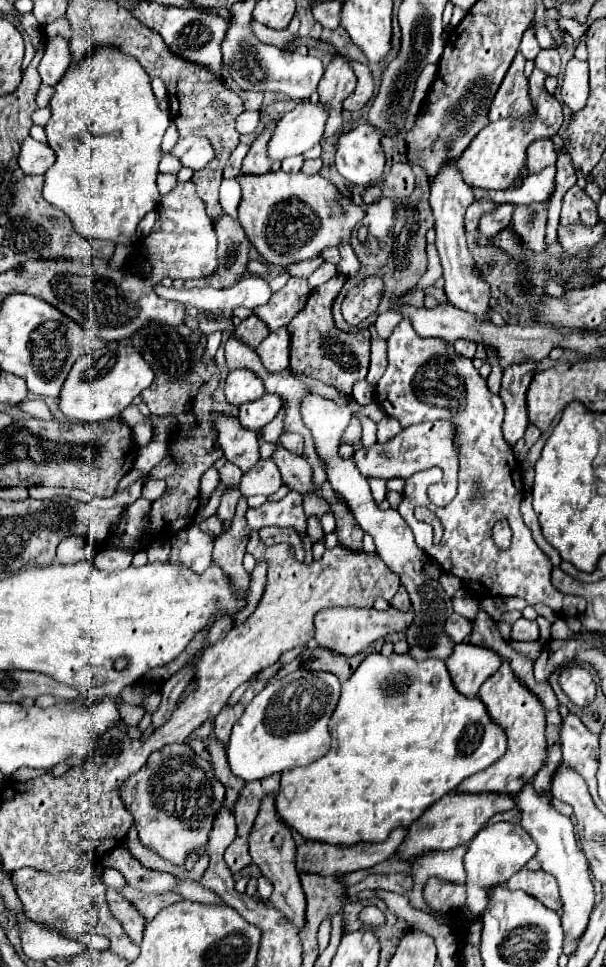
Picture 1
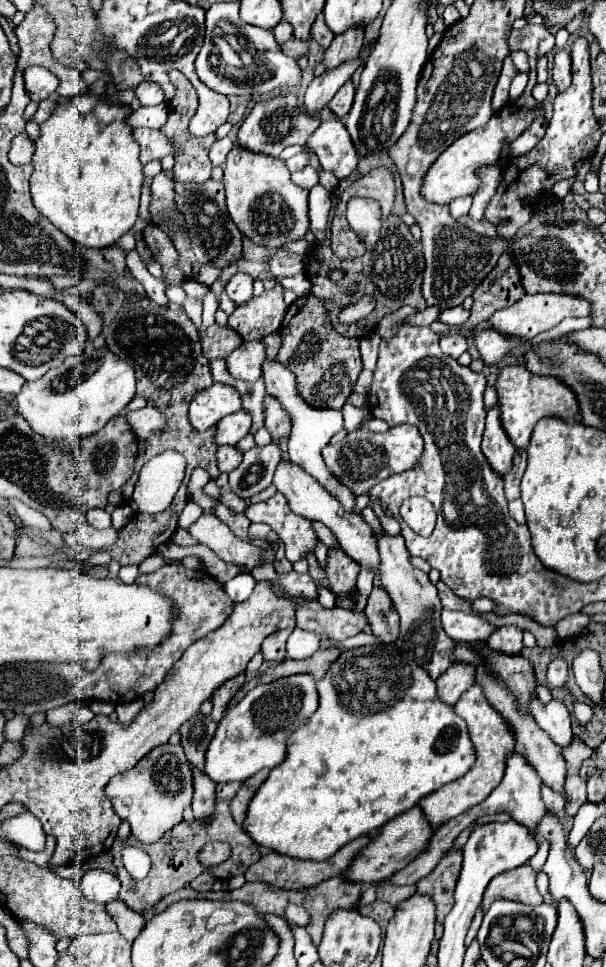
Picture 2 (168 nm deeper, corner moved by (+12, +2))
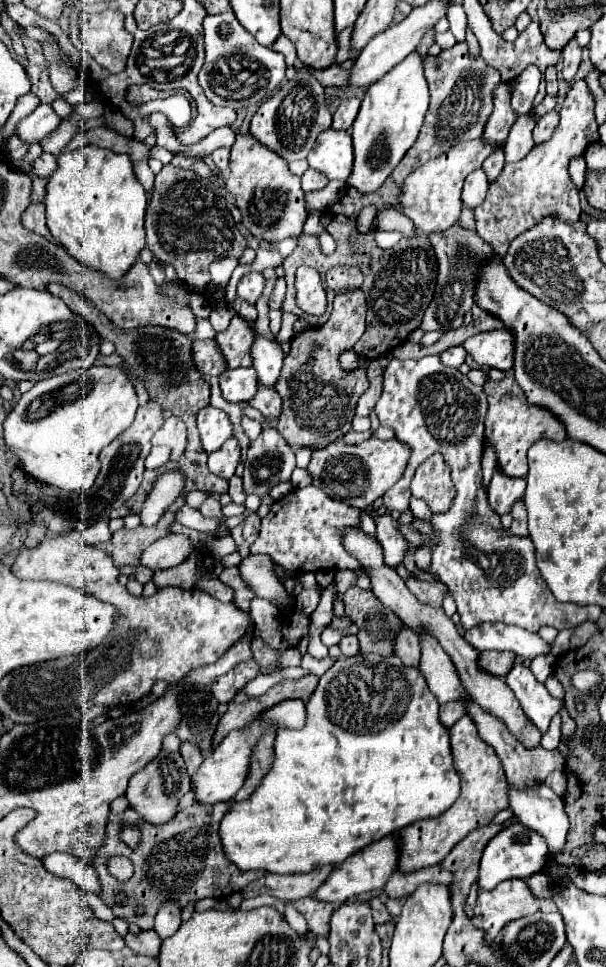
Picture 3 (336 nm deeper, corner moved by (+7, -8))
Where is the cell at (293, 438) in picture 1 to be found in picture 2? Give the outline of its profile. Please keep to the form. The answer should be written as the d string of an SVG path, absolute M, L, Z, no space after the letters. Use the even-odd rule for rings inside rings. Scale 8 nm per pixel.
M272 396L264 398L264 424L276 444L278 444L280 436L290 434L290 426L292 426L290 416L288 416L288 412L284 412L282 404Z

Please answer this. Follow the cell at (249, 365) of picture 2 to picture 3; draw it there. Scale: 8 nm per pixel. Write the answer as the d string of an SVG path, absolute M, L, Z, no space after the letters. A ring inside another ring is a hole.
M233 368L225 370L219 376L219 386L223 390L225 400L229 402L249 402L257 392L257 372L249 368Z

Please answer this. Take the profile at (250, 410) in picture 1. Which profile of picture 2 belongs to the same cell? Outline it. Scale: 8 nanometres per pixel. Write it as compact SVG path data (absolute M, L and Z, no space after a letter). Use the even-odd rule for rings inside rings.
M240 410L232 416L226 416L224 420L220 420L220 424L216 426L216 434L214 434L214 442L216 446L236 446L250 430L250 416L248 412Z

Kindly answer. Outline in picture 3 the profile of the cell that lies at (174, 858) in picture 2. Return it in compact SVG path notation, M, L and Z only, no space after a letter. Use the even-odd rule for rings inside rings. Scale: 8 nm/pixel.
M219 802L213 806L193 804L191 808L185 808L181 812L181 818L173 818L165 826L151 826L137 812L133 812L129 808L121 816L121 820L131 822L141 834L141 842L133 850L121 840L119 816L111 814L107 820L105 846L97 854L97 860L93 862L93 866L99 874L99 880L103 880L103 884L105 884L103 894L105 894L105 900L111 902L111 906L117 906L115 904L117 890L127 892L133 898L133 902L137 902L135 908L131 910L135 916L129 914L129 906L113 908L113 912L117 916L125 918L127 922L135 922L139 928L147 930L147 928L153 928L153 918L163 900L179 900L181 906L185 906L191 900L201 900L207 896L227 898L235 892L241 892L249 882L265 876L263 870L237 870L237 866L233 866L229 862L229 858L225 858L225 852L221 846L221 836L219 836L219 824L221 824L221 818L229 812L229 806L231 806L229 802ZM117 854L121 854L133 862L135 872L129 882L117 882L115 878L111 878L111 874L105 866L105 862L109 862L109 858L113 858ZM137 908L143 908L143 914L137 914Z

